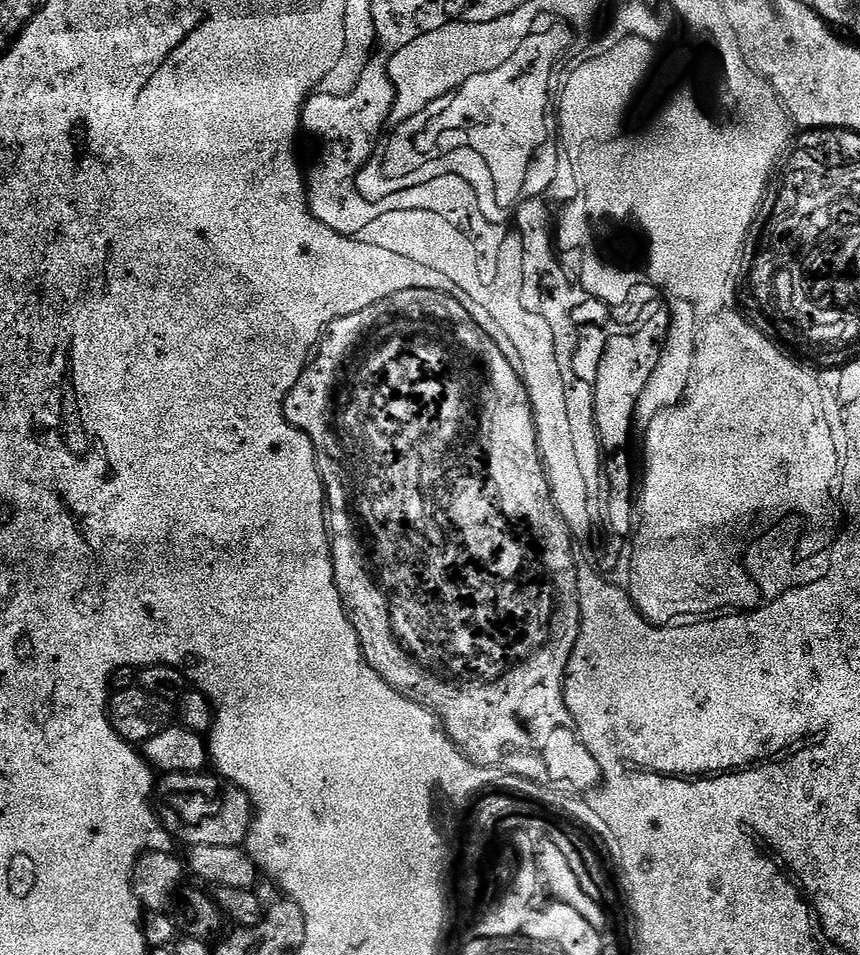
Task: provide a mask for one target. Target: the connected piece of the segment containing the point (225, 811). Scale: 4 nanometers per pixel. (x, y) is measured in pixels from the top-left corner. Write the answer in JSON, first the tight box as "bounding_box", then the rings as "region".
{"bounding_box":[154,774,254,848],"region":[[[215,774],[161,775],[154,793],[154,807],[165,830],[177,841],[185,840],[188,846],[239,848],[247,841],[254,819],[248,795],[237,784]]]}

